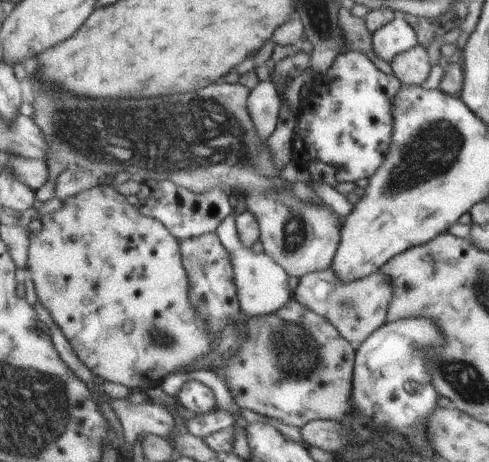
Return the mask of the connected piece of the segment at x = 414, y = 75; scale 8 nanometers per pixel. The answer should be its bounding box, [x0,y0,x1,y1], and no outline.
[390,44,429,85]

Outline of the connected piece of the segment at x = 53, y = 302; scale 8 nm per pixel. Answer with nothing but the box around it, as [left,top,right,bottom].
[26,185,220,391]

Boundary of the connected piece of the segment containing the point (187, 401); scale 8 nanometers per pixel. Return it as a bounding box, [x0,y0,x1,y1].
[178,380,217,416]

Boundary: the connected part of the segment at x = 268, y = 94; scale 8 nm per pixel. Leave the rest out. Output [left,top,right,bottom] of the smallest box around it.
[248,81,283,144]

